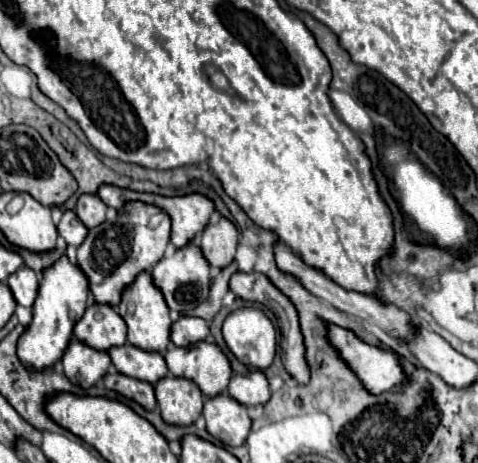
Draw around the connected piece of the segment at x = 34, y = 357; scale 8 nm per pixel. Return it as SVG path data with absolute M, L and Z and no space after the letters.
M62 255L52 267L42 271L38 295L32 305L34 319L18 339L18 357L26 367L32 367L32 369L52 367L62 357L72 337L74 323L82 317L88 305L88 293L90 293L90 285L88 285L86 273L78 265L70 263L66 255Z

